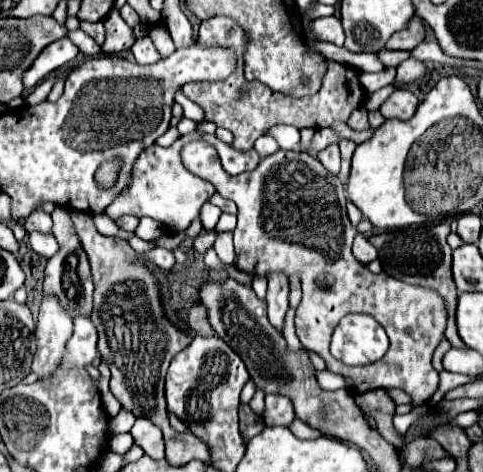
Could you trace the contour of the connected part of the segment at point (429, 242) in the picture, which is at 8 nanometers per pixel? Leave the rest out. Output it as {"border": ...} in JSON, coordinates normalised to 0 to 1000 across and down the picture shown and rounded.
{"border":[[[880,472],[880,477],[859,477],[843,485],[818,485],[785,498],[768,498],[764,511],[781,523],[785,532],[785,553],[793,561],[793,574],[805,578],[810,587],[822,587],[826,595],[839,595],[847,604],[884,604],[888,612],[901,612],[930,659],[925,672],[925,697],[921,714],[938,735],[963,735],[954,714],[946,710],[942,693],[942,650],[946,650],[946,612],[934,587],[934,523],[925,519],[925,498],[930,498],[930,472]]]}

